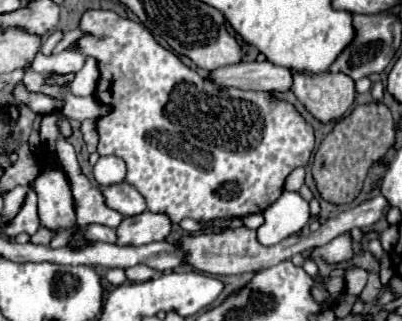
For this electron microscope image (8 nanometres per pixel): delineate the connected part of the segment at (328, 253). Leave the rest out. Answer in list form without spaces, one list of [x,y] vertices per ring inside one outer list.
[[[343,234],[343,236],[335,238],[333,242],[317,248],[315,252],[321,254],[331,266],[335,266],[339,262],[345,262],[345,260],[351,258],[351,236],[349,234]]]

